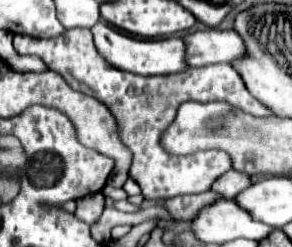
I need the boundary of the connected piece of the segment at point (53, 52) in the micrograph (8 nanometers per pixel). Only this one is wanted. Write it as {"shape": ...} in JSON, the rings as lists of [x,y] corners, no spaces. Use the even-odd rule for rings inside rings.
{"shape":[[[66,30],[62,38],[36,40],[30,36],[20,36],[16,42],[20,54],[38,56],[50,70],[62,74],[66,82],[88,96],[94,96],[106,104],[112,114],[118,118],[118,128],[122,130],[122,140],[132,150],[134,160],[130,168],[130,178],[142,188],[146,200],[170,200],[180,194],[198,194],[212,188],[212,184],[232,168],[232,158],[222,150],[200,150],[188,156],[174,156],[162,146],[162,134],[174,122],[178,106],[188,100],[196,102],[214,102],[224,100],[234,108],[240,108],[246,114],[256,118],[276,116],[268,106],[256,100],[242,76],[232,66],[206,66],[186,70],[186,74],[170,76],[138,76],[114,68],[104,56],[96,50],[90,30]]]}

